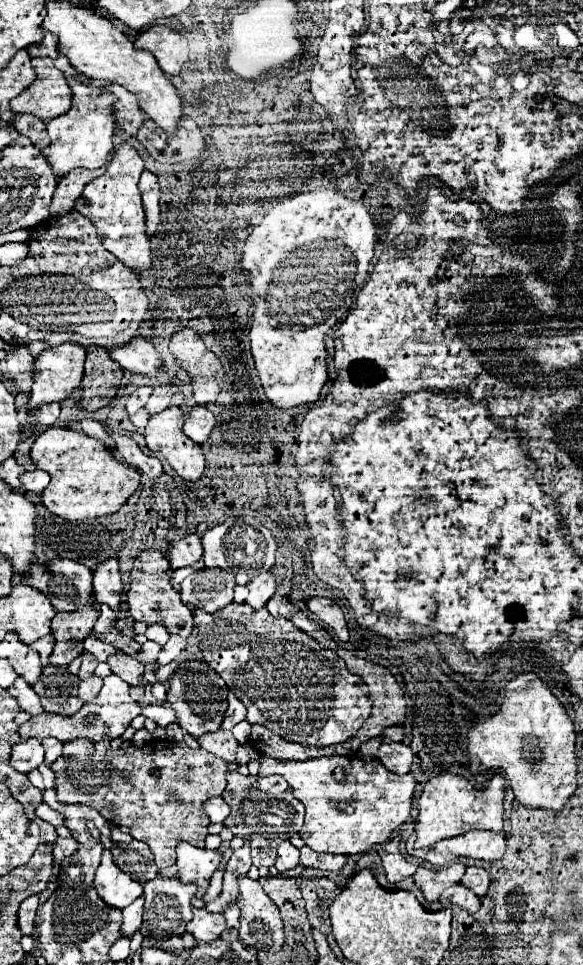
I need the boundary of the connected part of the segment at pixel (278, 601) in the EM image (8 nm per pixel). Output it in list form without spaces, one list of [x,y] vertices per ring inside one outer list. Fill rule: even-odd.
[[[272,596],[272,598],[268,600],[266,608],[268,608],[268,612],[270,612],[272,616],[284,616],[284,618],[288,618],[288,620],[294,620],[296,616],[302,616],[302,612],[300,612],[288,598],[284,598],[284,596]]]

